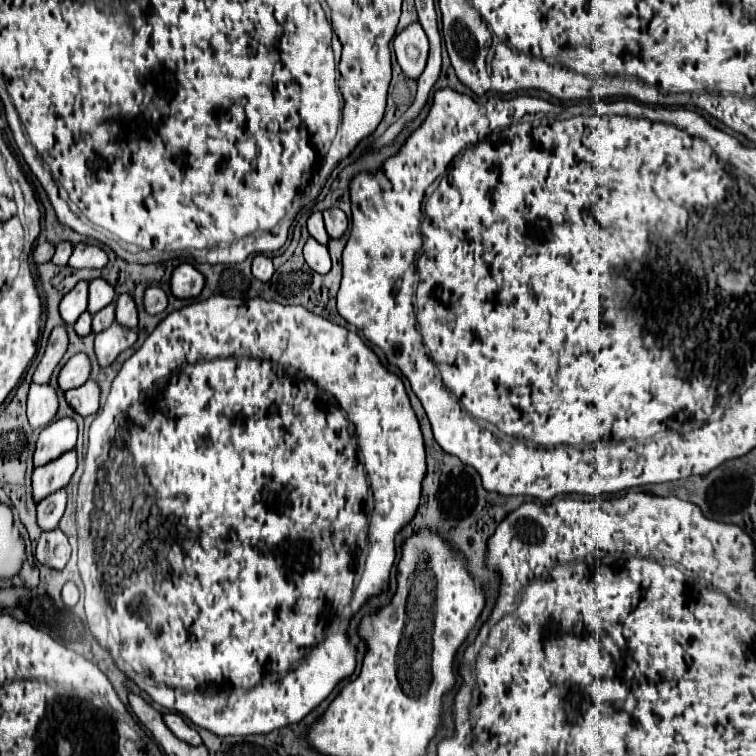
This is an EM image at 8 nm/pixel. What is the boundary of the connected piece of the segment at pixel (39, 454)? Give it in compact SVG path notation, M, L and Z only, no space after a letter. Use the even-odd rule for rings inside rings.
M71 417L57 419L41 431L33 461L37 467L43 463L49 463L57 455L63 455L65 451L75 449L75 443L77 443L77 421Z

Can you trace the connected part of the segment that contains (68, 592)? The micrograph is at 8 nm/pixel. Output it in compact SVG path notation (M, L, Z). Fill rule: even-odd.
M71 581L65 583L61 597L63 597L63 603L65 603L67 607L73 607L73 605L79 601L79 589L77 589L77 585L71 583Z

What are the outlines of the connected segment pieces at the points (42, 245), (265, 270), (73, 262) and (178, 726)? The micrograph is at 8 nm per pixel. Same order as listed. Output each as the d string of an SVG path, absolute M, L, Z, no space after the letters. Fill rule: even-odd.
M39 239L35 245L35 251L33 251L33 257L37 263L43 263L43 261L51 261L53 253L55 253L55 245L47 239Z
M255 255L253 259L253 275L259 279L259 281L269 281L271 275L273 275L273 263L267 255Z
M77 243L75 249L73 249L73 255L69 259L69 265L75 267L75 269L83 269L83 267L101 269L101 267L107 265L107 253L97 245Z
M165 713L163 719L165 719L167 727L169 727L179 739L183 739L183 741L187 741L187 743L191 743L191 745L201 745L201 743L203 743L201 737L199 737L199 733L197 733L197 729L191 727L191 725L187 725L181 715L177 715L177 713Z

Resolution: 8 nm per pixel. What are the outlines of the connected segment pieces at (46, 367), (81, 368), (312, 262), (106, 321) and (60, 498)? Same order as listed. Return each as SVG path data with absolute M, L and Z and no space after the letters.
M55 327L51 331L51 337L49 337L49 343L47 343L47 349L45 349L45 355L33 375L33 381L35 383L47 383L55 371L55 367L59 365L59 361L63 359L65 351L69 347L69 335L65 331L65 327Z
M85 353L73 355L59 373L59 387L63 391L83 385L91 375L91 359Z
M313 237L307 239L305 247L303 247L303 255L307 265L317 271L317 273L327 273L331 269L331 257L329 257L329 249L327 245L321 245L319 241L315 241Z
M115 301L109 303L109 305L103 307L99 313L93 315L93 331L99 333L99 331L107 329L113 321L115 321Z
M59 489L59 491L47 495L45 499L39 501L39 505L37 505L37 521L39 521L43 531L49 531L49 529L57 527L59 519L63 517L65 505L67 505L67 491L65 489Z

